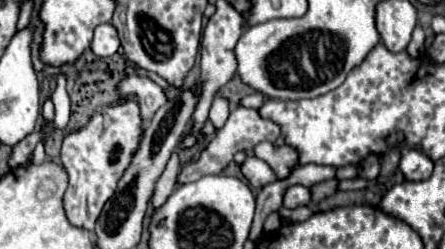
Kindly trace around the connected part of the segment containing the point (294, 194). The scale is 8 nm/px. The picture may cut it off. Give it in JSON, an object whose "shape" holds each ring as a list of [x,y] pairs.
{"shape":[[[291,185],[283,193],[283,207],[287,207],[287,209],[295,209],[299,205],[309,205],[309,201],[311,201],[309,189],[303,185]]]}

